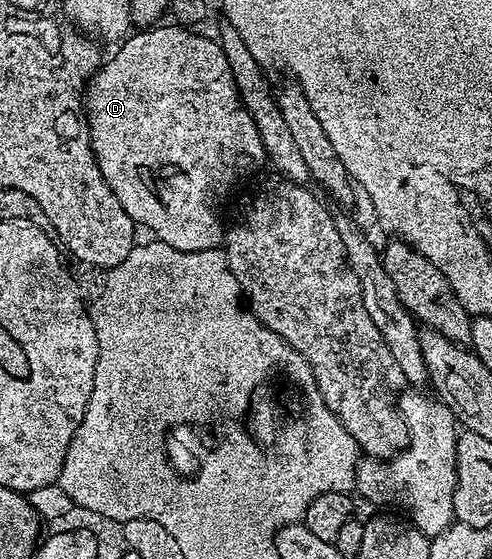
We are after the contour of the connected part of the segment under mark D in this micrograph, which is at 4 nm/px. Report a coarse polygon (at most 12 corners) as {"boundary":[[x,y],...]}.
{"boundary":[[129,34],[84,90],[100,175],[168,247],[217,249],[266,161],[215,38]]}

